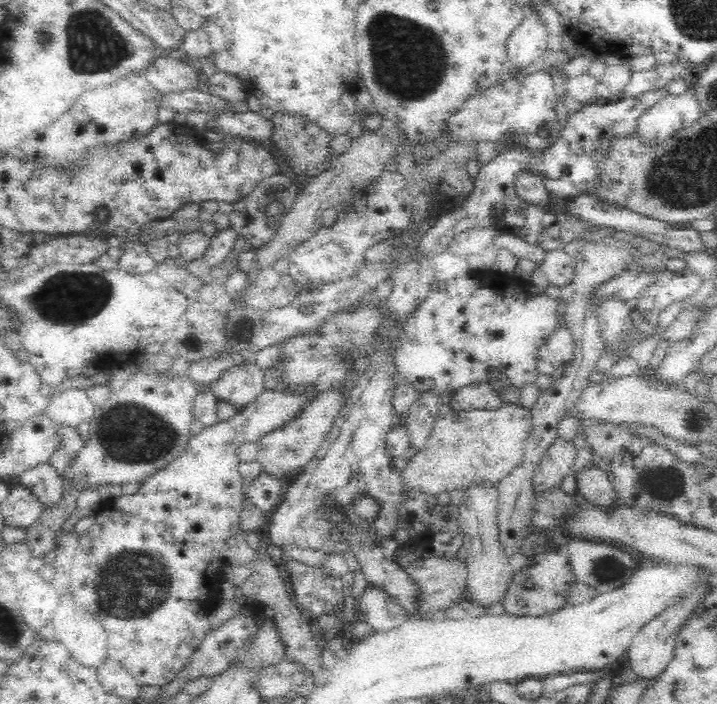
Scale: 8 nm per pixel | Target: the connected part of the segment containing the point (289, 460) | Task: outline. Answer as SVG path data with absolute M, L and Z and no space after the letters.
M324 391L310 402L309 408L298 412L290 422L282 424L262 436L257 441L259 452L256 461L261 465L263 471L286 484L299 476L312 460L317 459L322 444L325 442L326 434L332 430L333 422L338 418L340 410L344 406L346 398L343 396L344 394L340 394L340 391Z

